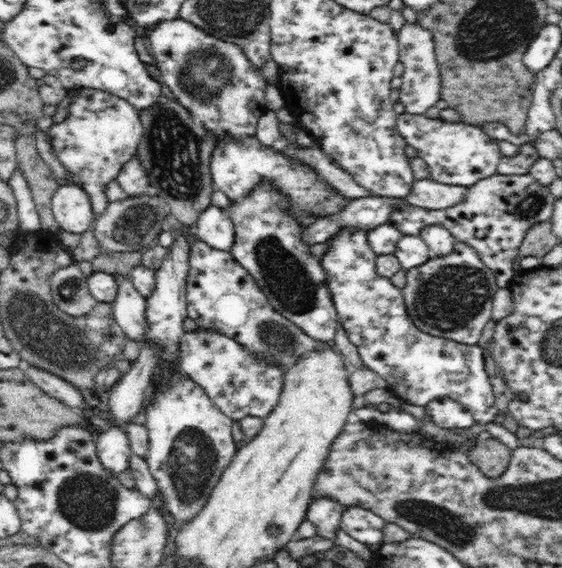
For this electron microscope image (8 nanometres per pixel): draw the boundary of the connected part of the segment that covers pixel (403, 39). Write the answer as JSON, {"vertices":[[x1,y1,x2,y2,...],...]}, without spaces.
{"vertices":[[405,22,398,35,399,60,404,64,400,103,407,113,416,115,427,112,440,100,442,86,439,65,434,52,433,33,423,28,418,22]]}

